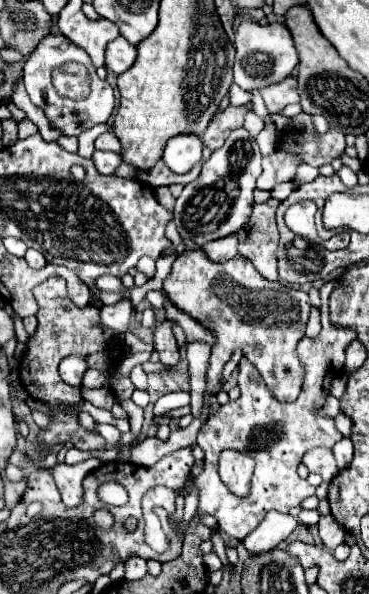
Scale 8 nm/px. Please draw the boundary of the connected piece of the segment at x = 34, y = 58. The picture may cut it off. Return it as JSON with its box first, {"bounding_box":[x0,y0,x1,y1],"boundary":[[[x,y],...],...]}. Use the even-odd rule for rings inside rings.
{"bounding_box":[23,34,115,136],"boundary":[[[47,34],[37,44],[37,48],[25,60],[23,80],[25,80],[25,88],[27,88],[27,94],[29,94],[31,102],[37,104],[37,106],[41,106],[45,110],[51,126],[59,128],[65,136],[79,136],[83,130],[107,122],[111,118],[111,114],[113,114],[113,108],[115,108],[113,88],[109,86],[107,80],[101,80],[95,74],[95,68],[91,66],[91,60],[89,60],[87,52],[83,52],[83,48],[71,44],[71,40],[63,38],[63,34]],[[67,62],[79,62],[79,64],[87,66],[87,70],[89,70],[89,76],[91,76],[91,94],[87,98],[83,98],[83,100],[65,98],[65,96],[57,94],[57,90],[53,88],[53,80],[51,80],[53,70],[57,70],[59,66],[63,66]]]}

